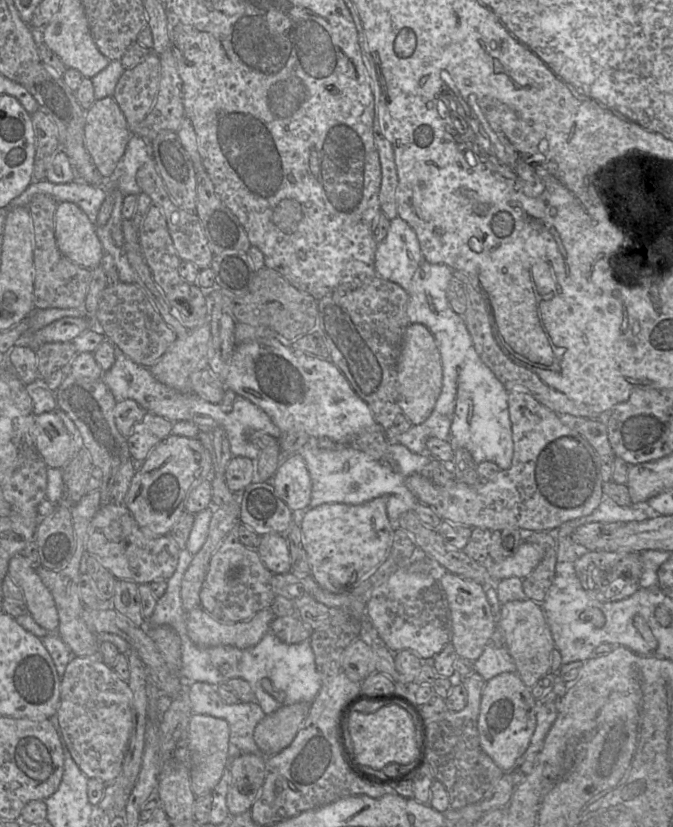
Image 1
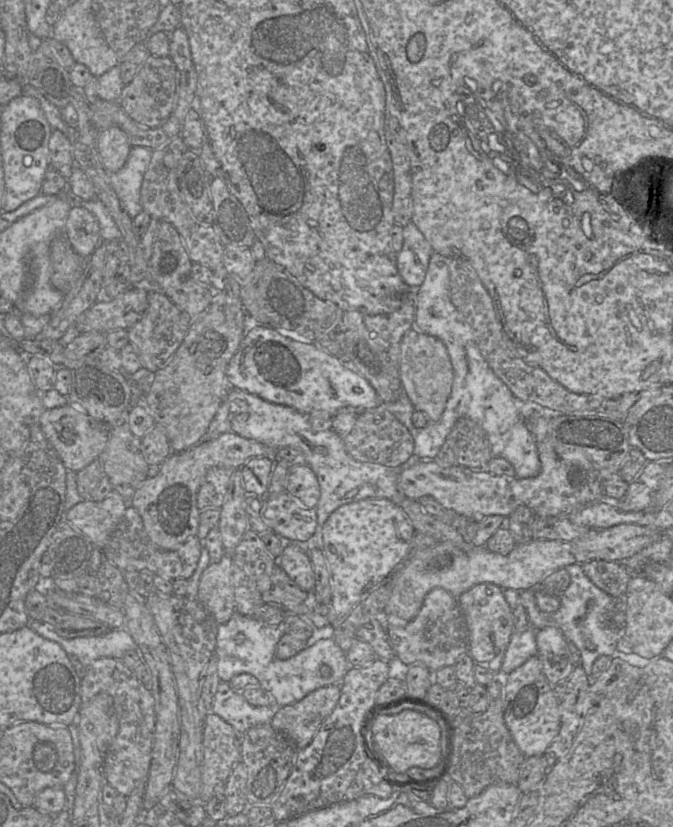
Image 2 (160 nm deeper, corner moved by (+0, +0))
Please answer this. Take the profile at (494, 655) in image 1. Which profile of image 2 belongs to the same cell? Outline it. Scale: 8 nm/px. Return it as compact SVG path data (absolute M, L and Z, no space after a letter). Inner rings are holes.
M530 626L522 632L513 632L505 651L499 674L506 676L524 664L530 657L537 655L536 631Z

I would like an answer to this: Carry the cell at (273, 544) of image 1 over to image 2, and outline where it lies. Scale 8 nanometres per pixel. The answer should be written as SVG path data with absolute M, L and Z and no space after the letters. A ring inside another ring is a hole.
M286 542L281 556L276 560L276 565L302 590L314 592L315 576L307 550L307 543Z

